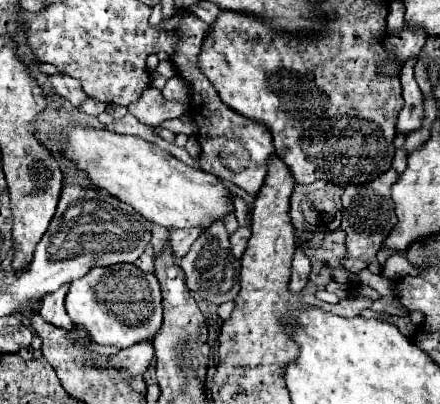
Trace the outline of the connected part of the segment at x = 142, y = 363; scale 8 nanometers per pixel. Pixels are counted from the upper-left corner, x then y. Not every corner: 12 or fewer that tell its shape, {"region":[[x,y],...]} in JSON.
{"region":[[151,341],[119,351],[109,365],[143,375],[153,359]]}

